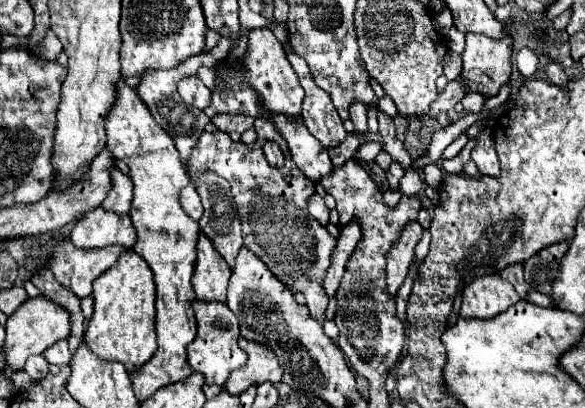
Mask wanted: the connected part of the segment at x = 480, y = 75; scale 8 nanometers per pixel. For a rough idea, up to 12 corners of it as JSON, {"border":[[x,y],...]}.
{"border":[[467,34],[465,84],[491,98],[511,76],[511,36]]}

